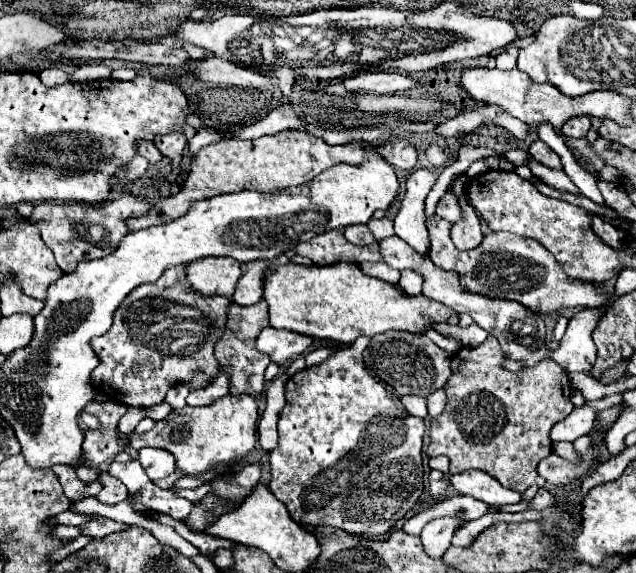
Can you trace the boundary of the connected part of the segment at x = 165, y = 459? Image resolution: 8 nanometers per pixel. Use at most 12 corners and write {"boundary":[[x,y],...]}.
{"boundary":[[141,448],[139,462],[151,480],[175,472],[175,458],[161,448]]}

